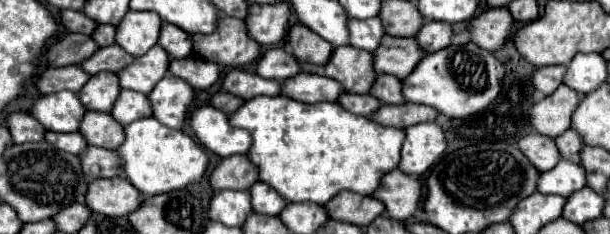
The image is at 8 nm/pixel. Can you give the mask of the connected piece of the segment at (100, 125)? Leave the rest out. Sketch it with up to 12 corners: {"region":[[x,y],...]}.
{"region":[[87,111],[79,133],[87,145],[117,149],[123,127],[109,115]]}

